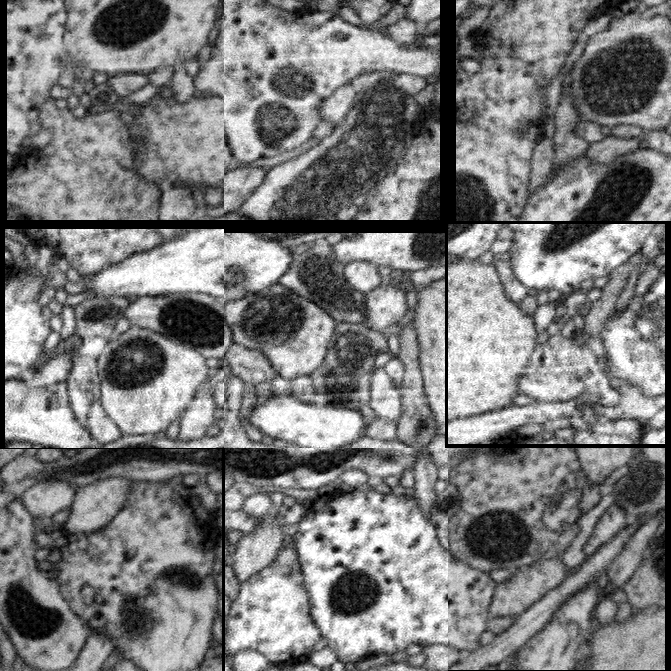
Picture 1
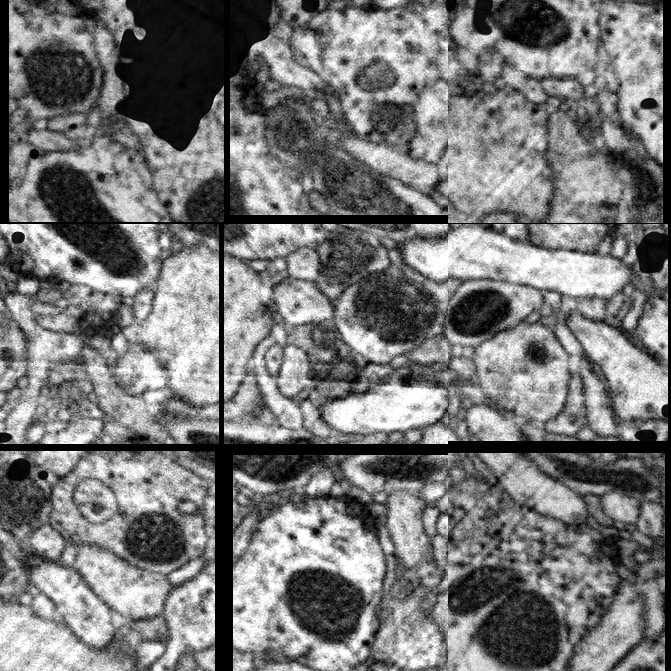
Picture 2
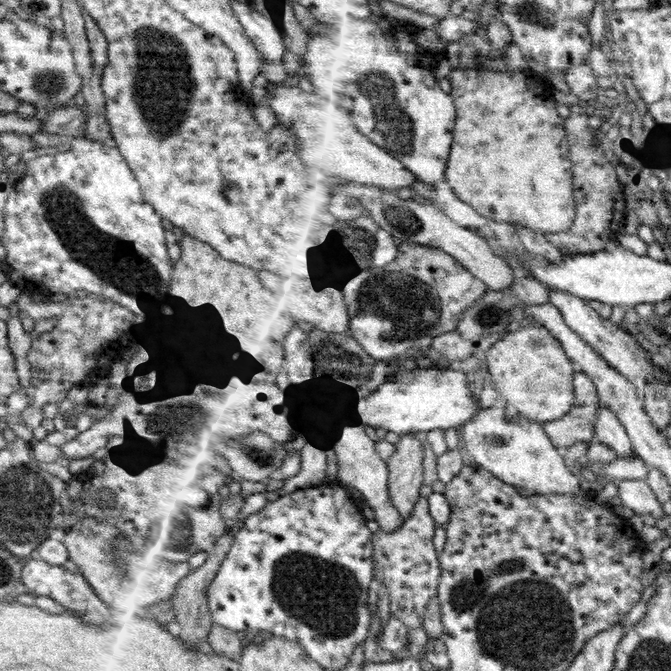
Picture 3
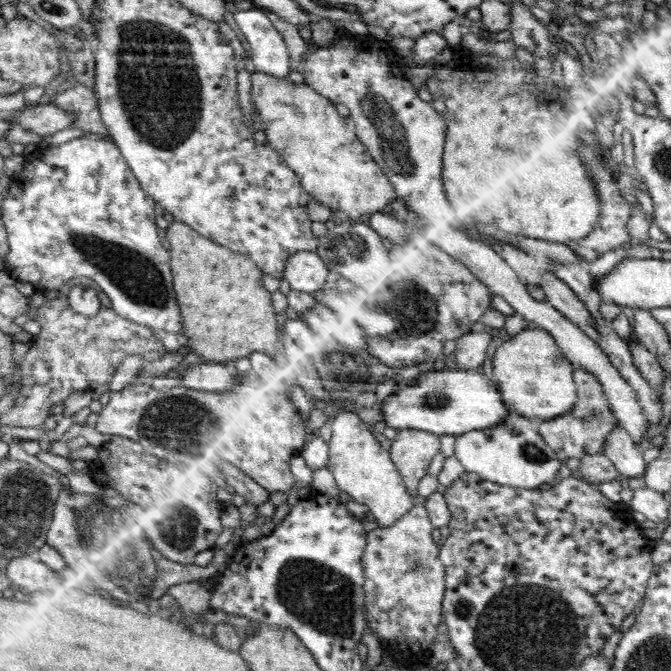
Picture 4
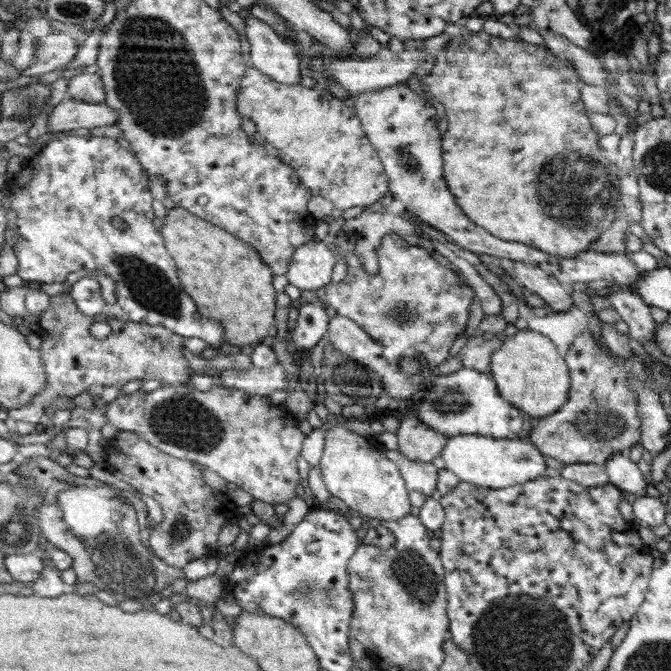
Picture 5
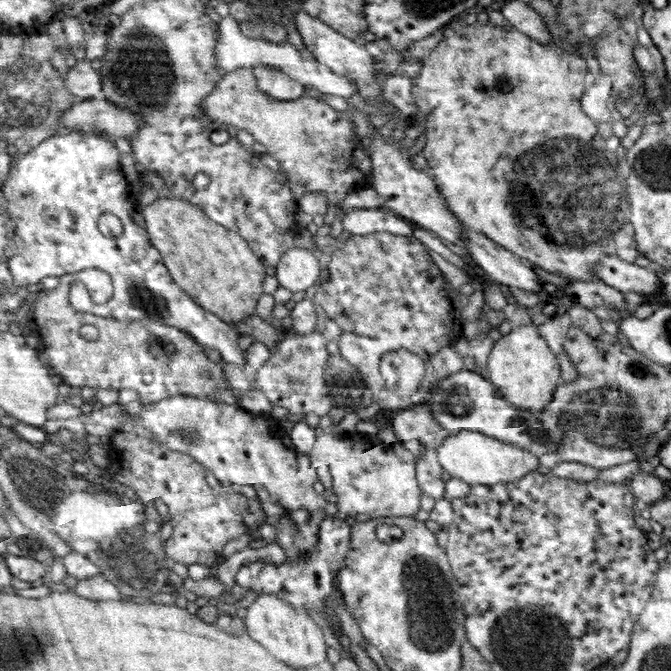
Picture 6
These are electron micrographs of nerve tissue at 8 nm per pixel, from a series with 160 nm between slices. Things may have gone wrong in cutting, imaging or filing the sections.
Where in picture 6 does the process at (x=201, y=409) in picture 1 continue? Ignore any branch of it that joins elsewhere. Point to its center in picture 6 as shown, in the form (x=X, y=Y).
(x=470, y=457)

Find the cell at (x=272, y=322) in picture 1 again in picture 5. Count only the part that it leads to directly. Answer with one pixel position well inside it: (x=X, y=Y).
(x=413, y=307)

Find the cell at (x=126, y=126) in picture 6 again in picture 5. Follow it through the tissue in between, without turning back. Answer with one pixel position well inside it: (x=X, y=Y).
(x=69, y=115)

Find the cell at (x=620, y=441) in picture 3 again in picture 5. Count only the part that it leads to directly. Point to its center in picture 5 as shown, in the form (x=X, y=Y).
(x=623, y=473)

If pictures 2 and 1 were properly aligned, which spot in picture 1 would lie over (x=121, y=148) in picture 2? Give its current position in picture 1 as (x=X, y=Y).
(x=565, y=146)

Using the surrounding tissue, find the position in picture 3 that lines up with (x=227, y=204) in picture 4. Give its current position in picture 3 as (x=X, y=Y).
(x=229, y=207)

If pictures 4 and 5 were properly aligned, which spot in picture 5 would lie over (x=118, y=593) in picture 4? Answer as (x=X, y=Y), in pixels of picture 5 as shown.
(x=114, y=597)

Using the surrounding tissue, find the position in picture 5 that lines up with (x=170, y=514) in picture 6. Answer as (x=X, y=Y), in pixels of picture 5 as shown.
(x=161, y=515)

